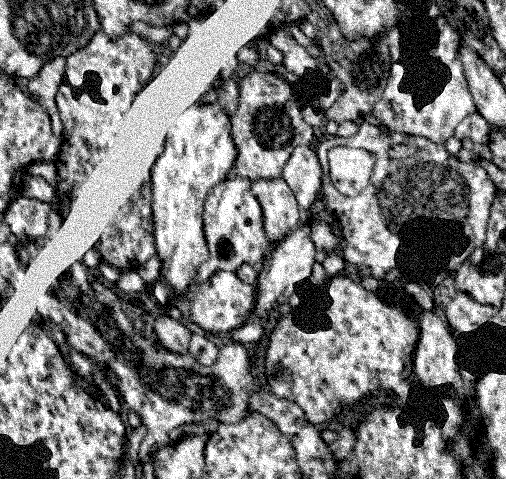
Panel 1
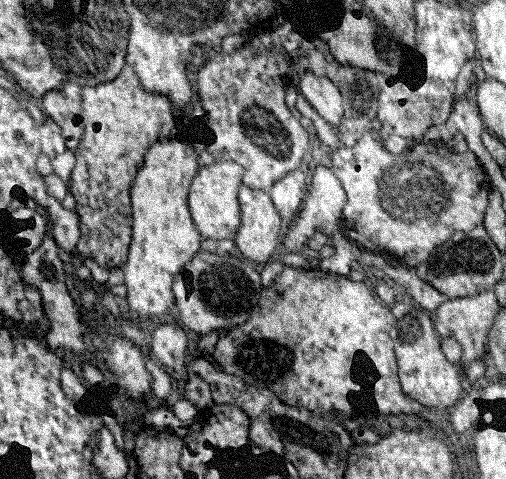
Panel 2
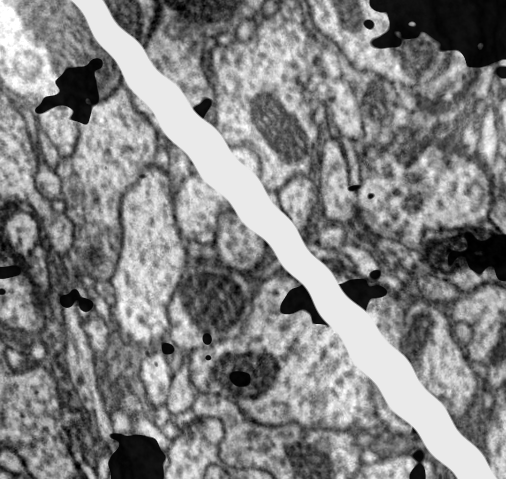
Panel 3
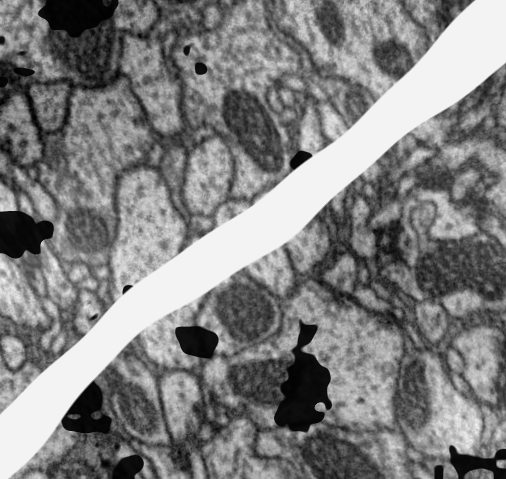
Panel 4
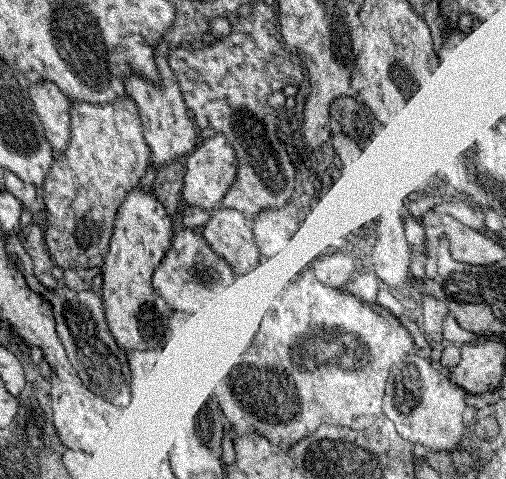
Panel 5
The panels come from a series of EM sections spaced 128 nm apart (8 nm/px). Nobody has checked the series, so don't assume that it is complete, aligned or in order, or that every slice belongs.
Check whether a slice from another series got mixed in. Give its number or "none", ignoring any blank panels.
none

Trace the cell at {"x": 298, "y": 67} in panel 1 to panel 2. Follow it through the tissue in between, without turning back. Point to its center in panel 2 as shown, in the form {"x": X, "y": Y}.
{"x": 320, "y": 91}

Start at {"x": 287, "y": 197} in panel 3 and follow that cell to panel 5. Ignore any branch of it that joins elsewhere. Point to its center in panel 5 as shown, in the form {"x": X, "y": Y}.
{"x": 274, "y": 230}

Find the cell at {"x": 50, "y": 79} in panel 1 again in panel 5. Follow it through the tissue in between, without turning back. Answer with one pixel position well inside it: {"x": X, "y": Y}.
{"x": 51, "y": 103}

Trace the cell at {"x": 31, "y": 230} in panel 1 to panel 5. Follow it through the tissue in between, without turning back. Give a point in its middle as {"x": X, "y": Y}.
{"x": 3, "y": 212}

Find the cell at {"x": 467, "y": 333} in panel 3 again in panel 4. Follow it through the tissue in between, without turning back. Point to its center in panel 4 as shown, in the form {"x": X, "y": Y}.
{"x": 456, "y": 362}

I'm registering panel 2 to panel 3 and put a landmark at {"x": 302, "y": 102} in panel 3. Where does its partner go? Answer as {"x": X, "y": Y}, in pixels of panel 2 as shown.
{"x": 290, "y": 111}

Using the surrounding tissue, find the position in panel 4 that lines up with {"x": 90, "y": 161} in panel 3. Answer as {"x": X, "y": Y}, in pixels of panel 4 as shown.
{"x": 76, "y": 131}

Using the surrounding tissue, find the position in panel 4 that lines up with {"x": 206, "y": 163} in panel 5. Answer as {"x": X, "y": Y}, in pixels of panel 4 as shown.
{"x": 208, "y": 162}

